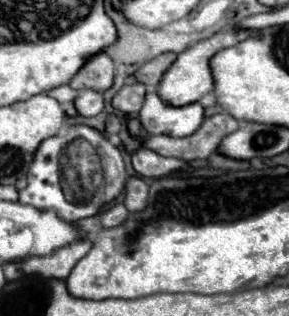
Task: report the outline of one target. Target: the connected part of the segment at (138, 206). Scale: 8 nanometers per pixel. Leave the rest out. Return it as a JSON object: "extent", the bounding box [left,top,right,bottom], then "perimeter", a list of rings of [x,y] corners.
{"extent":[125,178,149,212],"perimeter":[[[129,178],[127,180],[127,196],[125,196],[125,208],[129,212],[141,212],[147,208],[149,198],[149,186],[141,178]]]}

